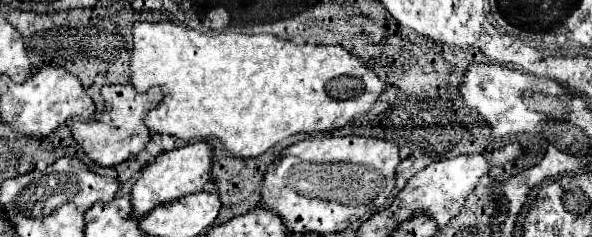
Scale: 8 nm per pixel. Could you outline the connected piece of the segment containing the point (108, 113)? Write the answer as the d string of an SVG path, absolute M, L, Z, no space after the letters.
M103 86L101 94L105 96L105 104L103 110L99 114L97 120L93 122L75 122L71 126L71 134L77 142L77 146L99 166L115 166L131 156L135 156L137 152L141 152L149 140L149 130L143 124L145 114L155 108L161 98L163 92L159 88L151 88L145 94L135 92L131 86Z

